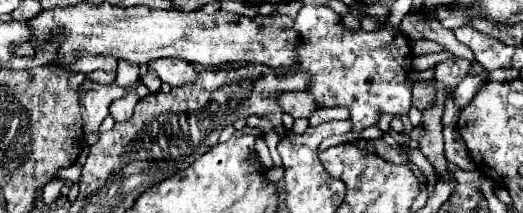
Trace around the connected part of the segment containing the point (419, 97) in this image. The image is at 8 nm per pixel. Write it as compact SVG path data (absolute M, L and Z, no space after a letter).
M417 83L413 87L413 103L417 105L417 109L425 109L427 105L431 105L435 101L435 91L429 87L429 83Z

